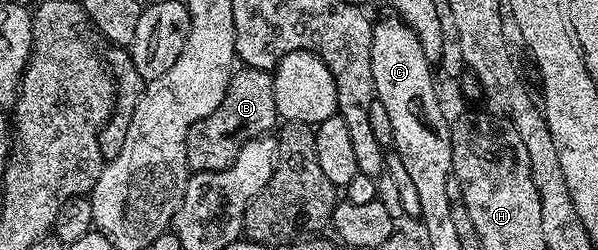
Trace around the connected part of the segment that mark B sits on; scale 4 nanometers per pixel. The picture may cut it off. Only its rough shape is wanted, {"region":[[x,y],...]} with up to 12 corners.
{"region":[[235,69],[212,116],[192,124],[186,164],[228,168],[279,122],[273,73]]}

